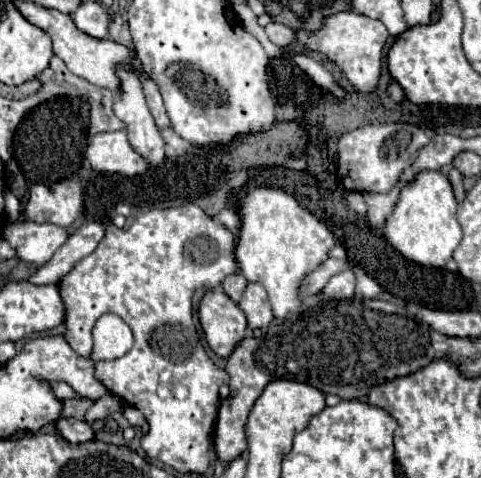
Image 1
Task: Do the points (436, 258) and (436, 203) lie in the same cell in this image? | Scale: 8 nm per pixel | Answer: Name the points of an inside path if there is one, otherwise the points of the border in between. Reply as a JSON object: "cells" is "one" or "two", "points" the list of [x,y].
{"cells":"one","points":[[440,249],[426,230]]}

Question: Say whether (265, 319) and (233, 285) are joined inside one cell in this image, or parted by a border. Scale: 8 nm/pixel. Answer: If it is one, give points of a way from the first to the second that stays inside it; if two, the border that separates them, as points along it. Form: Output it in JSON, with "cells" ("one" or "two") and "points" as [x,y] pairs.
{"cells":"two","points":[[238,303],[241,301],[241,298],[245,293],[245,288],[247,287],[248,283]]}

